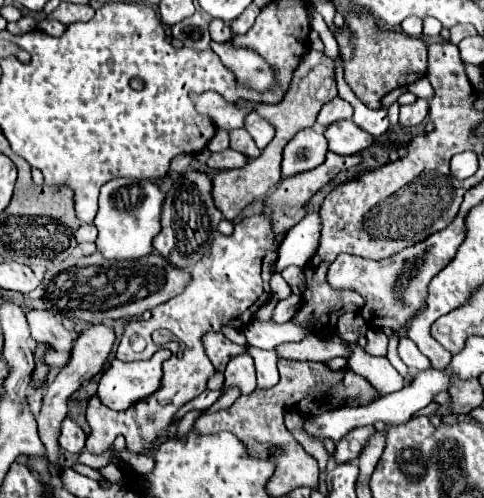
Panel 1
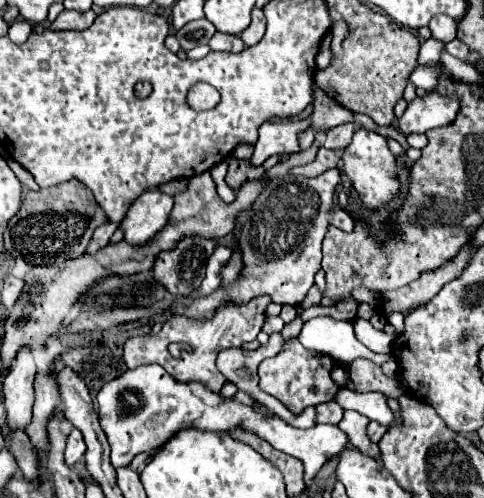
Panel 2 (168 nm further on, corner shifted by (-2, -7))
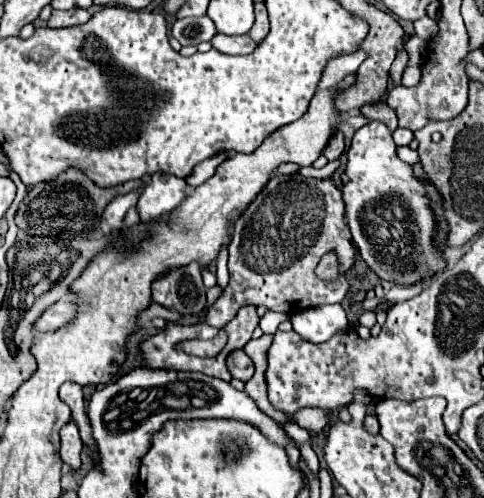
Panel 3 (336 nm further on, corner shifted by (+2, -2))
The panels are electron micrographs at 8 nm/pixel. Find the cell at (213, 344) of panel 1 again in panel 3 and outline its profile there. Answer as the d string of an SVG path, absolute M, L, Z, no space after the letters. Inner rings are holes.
M234 350L232 354L228 354L228 370L232 378L246 382L254 376L254 362L244 354L244 350Z

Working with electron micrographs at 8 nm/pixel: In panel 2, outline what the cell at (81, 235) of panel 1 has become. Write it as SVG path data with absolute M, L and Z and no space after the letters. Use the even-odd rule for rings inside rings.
M104 223L104 225L100 225L96 231L94 231L94 243L98 245L98 247L104 247L104 245L108 245L110 243L110 237L114 235L114 231L120 227L120 223Z

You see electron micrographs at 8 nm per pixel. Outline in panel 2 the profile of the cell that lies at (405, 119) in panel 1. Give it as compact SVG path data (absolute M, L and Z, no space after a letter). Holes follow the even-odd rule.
M428 91L424 97L416 97L414 101L408 103L404 115L398 119L400 131L404 135L410 135L444 127L456 119L458 109L460 109L458 99L450 99L436 91Z

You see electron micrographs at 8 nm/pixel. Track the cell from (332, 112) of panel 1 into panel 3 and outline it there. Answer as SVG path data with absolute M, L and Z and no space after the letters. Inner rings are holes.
M336 130L336 134L332 134L332 142L328 142L328 146L324 148L324 156L328 160L336 160L342 152L344 152L344 134L342 130Z

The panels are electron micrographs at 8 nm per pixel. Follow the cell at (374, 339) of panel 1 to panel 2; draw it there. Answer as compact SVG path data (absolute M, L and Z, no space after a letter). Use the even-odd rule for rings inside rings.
M344 411L344 417L340 421L340 429L346 431L348 435L348 441L350 445L358 447L360 451L364 451L366 455L372 455L372 457L378 457L380 455L380 449L378 445L374 445L368 435L366 435L366 425L368 425L368 419L364 419L364 415L356 413L356 411Z

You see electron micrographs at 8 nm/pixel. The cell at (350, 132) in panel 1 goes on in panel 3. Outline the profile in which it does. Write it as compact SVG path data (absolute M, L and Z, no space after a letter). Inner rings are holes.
M368 122L364 128L354 132L352 144L348 148L346 176L348 182L342 188L342 200L346 204L348 228L352 232L354 244L360 248L366 264L382 278L394 284L414 284L428 274L442 272L446 268L444 258L432 246L434 234L434 214L428 208L428 198L422 182L412 174L412 166L396 156L396 144L390 130L382 122Z

